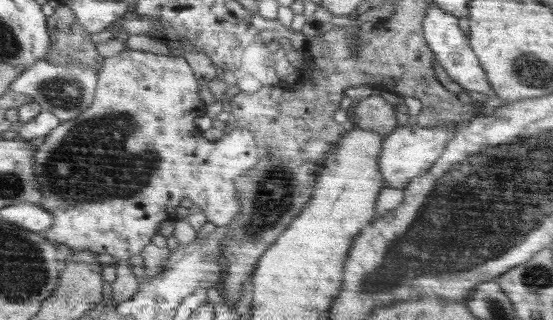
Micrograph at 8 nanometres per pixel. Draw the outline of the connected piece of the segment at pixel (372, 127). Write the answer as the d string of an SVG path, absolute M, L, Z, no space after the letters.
M376 92L355 103L355 117L359 128L389 135L397 125L396 108Z

